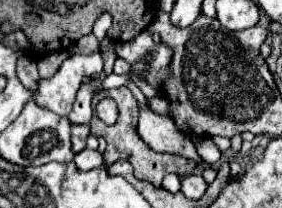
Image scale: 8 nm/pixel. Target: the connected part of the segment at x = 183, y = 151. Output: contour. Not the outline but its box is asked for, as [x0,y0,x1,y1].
[127,83,205,164]

